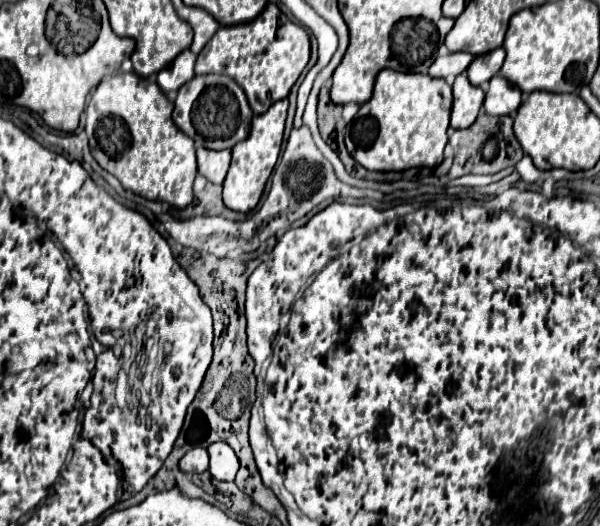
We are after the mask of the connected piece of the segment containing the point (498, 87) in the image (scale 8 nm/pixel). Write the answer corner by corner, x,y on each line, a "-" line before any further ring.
496,75
496,77
492,77
492,81
488,85
484,109
490,115
514,115
516,109
520,107
520,97
522,97
522,93
520,93
520,89
516,89
516,85
512,85
504,77

